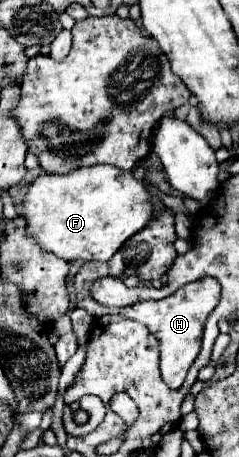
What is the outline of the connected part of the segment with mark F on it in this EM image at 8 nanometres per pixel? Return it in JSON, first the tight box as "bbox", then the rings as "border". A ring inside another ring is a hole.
{"bbox":[22,164,152,262],"border":[[[108,164],[92,168],[76,168],[70,174],[42,172],[30,186],[22,204],[22,216],[26,220],[26,236],[40,244],[46,252],[56,254],[62,260],[96,260],[106,262],[114,256],[124,240],[142,230],[152,218],[152,200],[142,180],[136,180],[130,170],[120,170]]]}

